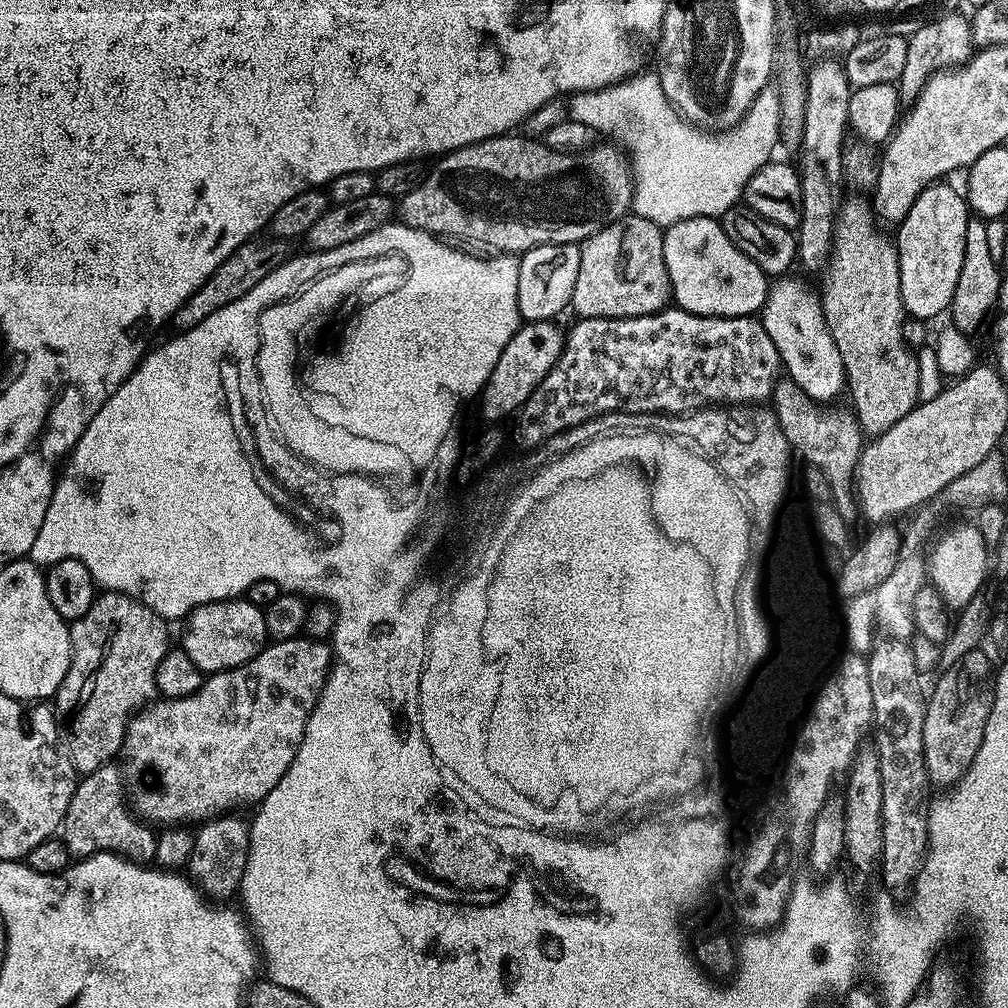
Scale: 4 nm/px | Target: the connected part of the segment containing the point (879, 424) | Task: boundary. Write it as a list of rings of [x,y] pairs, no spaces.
[[[848,220],[835,225],[835,244],[830,259],[828,290],[822,294],[826,326],[842,354],[846,373],[846,386],[856,402],[854,415],[869,437],[877,438],[890,430],[900,418],[911,412],[920,395],[920,364],[908,353],[904,332],[900,323],[906,320],[902,294],[900,293],[900,263],[895,243],[883,240],[874,229],[860,220]]]

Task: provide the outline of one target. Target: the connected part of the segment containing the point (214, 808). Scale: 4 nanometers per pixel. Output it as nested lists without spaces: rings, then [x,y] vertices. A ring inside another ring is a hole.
[[[295,638],[277,640],[269,643],[256,657],[242,666],[232,668],[229,672],[211,673],[205,679],[204,685],[194,694],[190,694],[186,698],[178,698],[177,700],[161,699],[158,703],[147,707],[144,711],[134,716],[129,721],[128,733],[124,736],[124,747],[122,749],[124,764],[122,763],[122,771],[126,781],[126,792],[130,797],[131,803],[134,805],[135,811],[145,821],[153,822],[152,820],[157,820],[160,826],[176,826],[181,822],[192,822],[188,820],[198,820],[197,822],[209,821],[213,817],[223,816],[231,810],[236,810],[239,804],[259,805],[260,801],[266,798],[266,794],[270,794],[270,790],[274,790],[274,786],[278,786],[278,782],[282,778],[282,774],[286,774],[290,762],[294,762],[311,714],[315,711],[321,694],[324,693],[328,673],[333,664],[333,645],[325,642],[323,639]]]

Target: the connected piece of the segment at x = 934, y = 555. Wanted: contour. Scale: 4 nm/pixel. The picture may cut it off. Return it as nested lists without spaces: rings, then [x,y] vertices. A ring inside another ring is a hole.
[[[968,522],[968,524],[958,524],[948,529],[934,544],[928,552],[927,557],[927,575],[934,591],[938,593],[943,605],[952,612],[960,612],[963,608],[977,597],[980,588],[986,578],[986,570],[990,568],[990,554],[988,545],[982,538],[982,534],[975,525],[975,523]]]

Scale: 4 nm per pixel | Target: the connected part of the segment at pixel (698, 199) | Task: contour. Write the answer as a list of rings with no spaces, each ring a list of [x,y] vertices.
[[[641,70],[635,74],[624,78],[624,112],[628,112],[628,116],[640,116],[640,156],[634,160],[638,181],[634,194],[634,212],[637,216],[645,216],[650,218],[650,222],[661,226],[677,224],[686,218],[694,218],[695,216],[715,216],[723,217],[726,210],[737,207],[741,203],[744,188],[750,182],[750,178],[763,164],[769,163],[773,159],[772,151],[776,148],[776,139],[780,136],[782,125],[776,120],[776,96],[772,96],[772,88],[763,88],[758,94],[758,98],[752,104],[751,110],[744,116],[743,120],[736,125],[735,128],[719,134],[709,134],[707,131],[701,130],[694,124],[689,124],[683,116],[677,112],[675,106],[666,98],[666,94],[662,90],[662,82],[660,77],[652,70]]]

